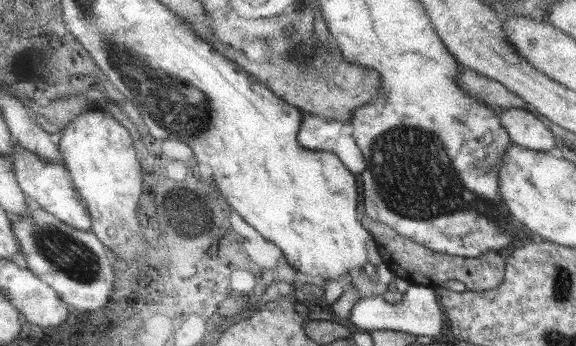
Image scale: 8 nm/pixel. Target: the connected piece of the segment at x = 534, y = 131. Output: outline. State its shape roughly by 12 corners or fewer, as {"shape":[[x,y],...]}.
{"shape":[[526,108],[502,109],[511,142],[540,152],[555,134]]}

